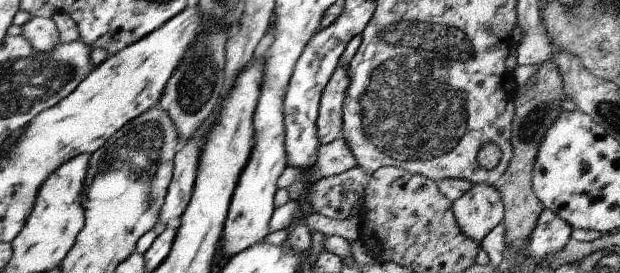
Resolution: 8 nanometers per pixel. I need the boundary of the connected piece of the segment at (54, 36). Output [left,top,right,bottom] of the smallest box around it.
[21,17,61,52]

